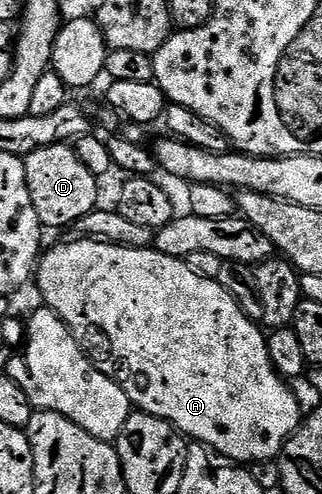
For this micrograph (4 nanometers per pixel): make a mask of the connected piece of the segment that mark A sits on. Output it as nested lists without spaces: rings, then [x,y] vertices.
[[[78,239],[71,240],[68,244],[59,244],[48,252],[46,249],[40,255],[37,261],[39,292],[43,295],[42,303],[52,308],[66,322],[73,338],[82,346],[85,355],[99,366],[101,374],[117,381],[138,411],[148,412],[157,418],[167,420],[178,432],[182,432],[184,437],[206,446],[212,453],[220,452],[221,455],[228,456],[231,459],[228,461],[254,462],[276,459],[282,452],[283,445],[287,443],[287,439],[292,436],[296,428],[300,427],[301,415],[299,416],[299,400],[291,393],[292,385],[280,376],[269,358],[264,329],[246,316],[241,306],[237,306],[234,298],[219,285],[218,280],[210,280],[197,274],[187,265],[186,259],[178,260],[166,256],[155,251],[154,247],[122,248],[116,244],[103,244],[100,240]]]

